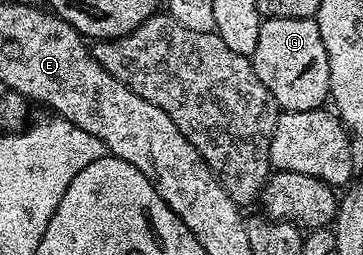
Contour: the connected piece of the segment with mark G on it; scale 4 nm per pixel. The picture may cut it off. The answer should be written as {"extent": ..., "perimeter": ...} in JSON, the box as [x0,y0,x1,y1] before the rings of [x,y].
{"extent":[252,18,330,112],"perimeter":[[[266,18],[260,28],[260,40],[256,40],[252,61],[256,76],[260,76],[260,84],[268,88],[279,111],[308,112],[327,105],[330,98],[328,52],[324,48],[324,40],[320,40],[320,28],[314,18]]]}

